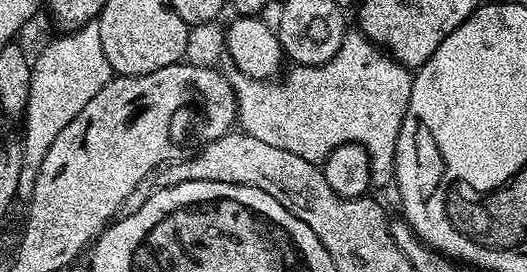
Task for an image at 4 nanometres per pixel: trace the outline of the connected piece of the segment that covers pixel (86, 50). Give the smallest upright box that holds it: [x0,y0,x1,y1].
[22,22,114,139]

